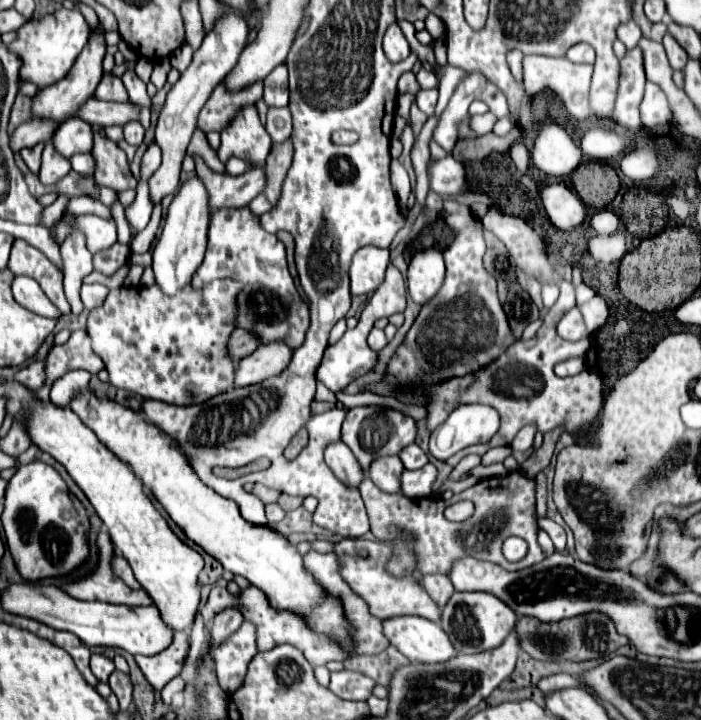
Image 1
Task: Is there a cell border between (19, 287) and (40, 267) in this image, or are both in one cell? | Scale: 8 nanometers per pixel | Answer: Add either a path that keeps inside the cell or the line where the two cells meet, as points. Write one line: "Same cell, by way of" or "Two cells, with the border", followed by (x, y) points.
Two cells, with the border (15, 276), (25, 275), (35, 279), (46, 294), (46, 297), (50, 298), (50, 301), (62, 314)

